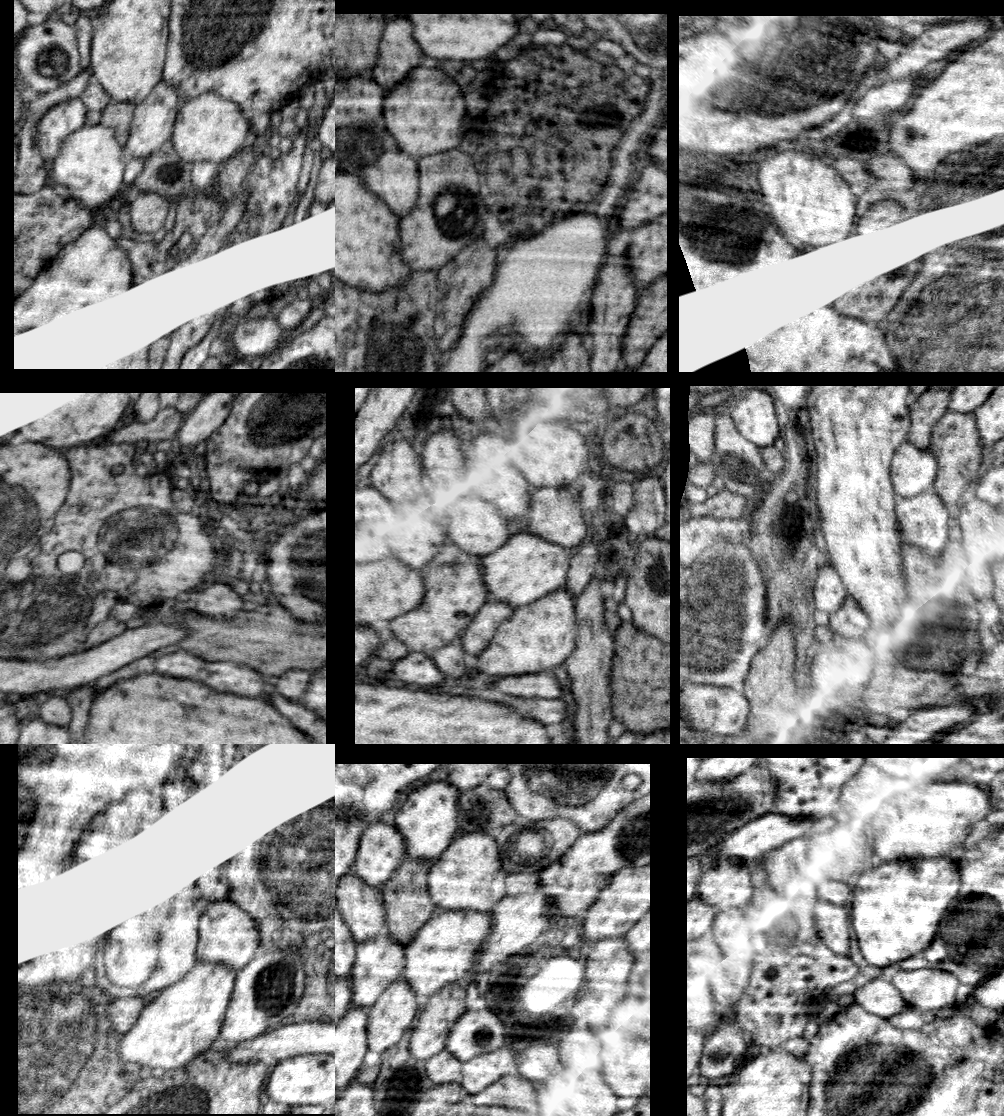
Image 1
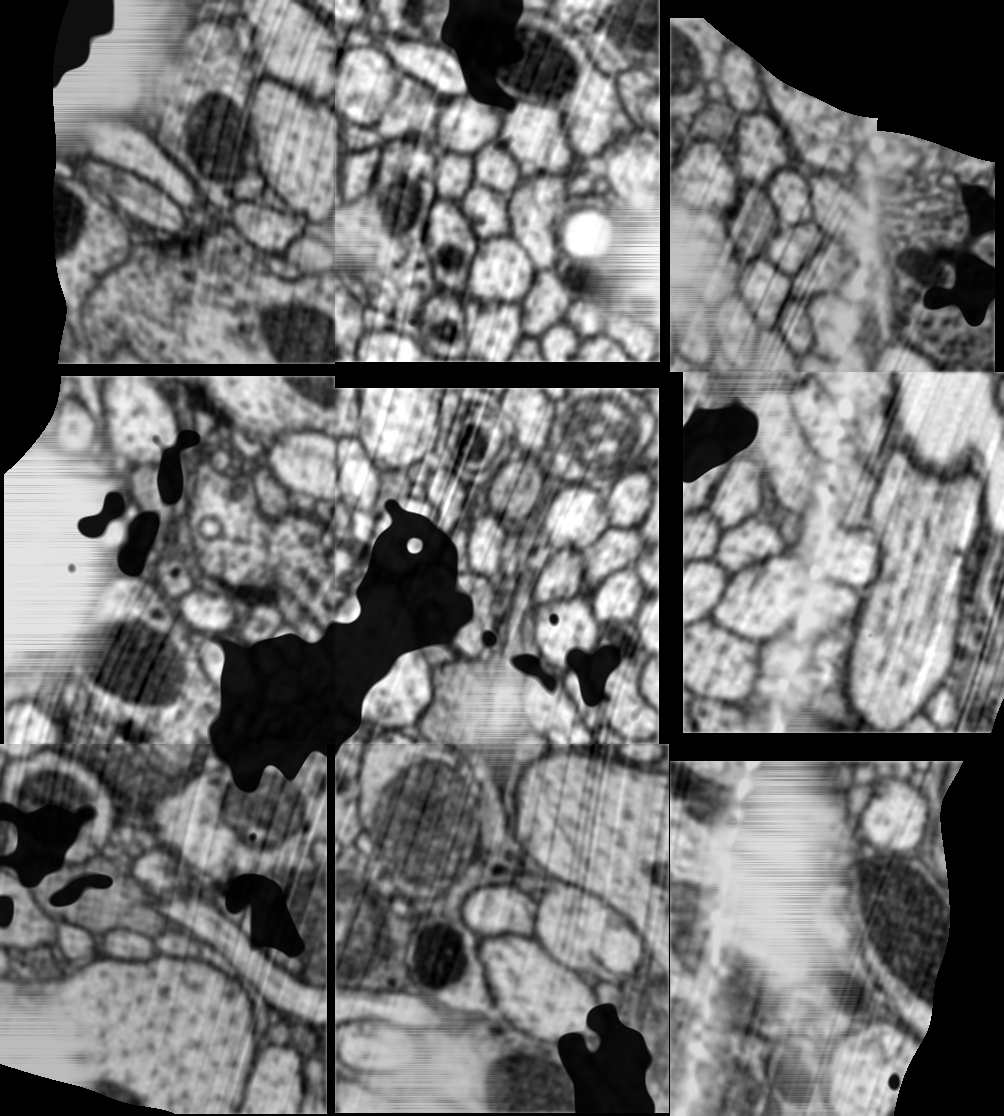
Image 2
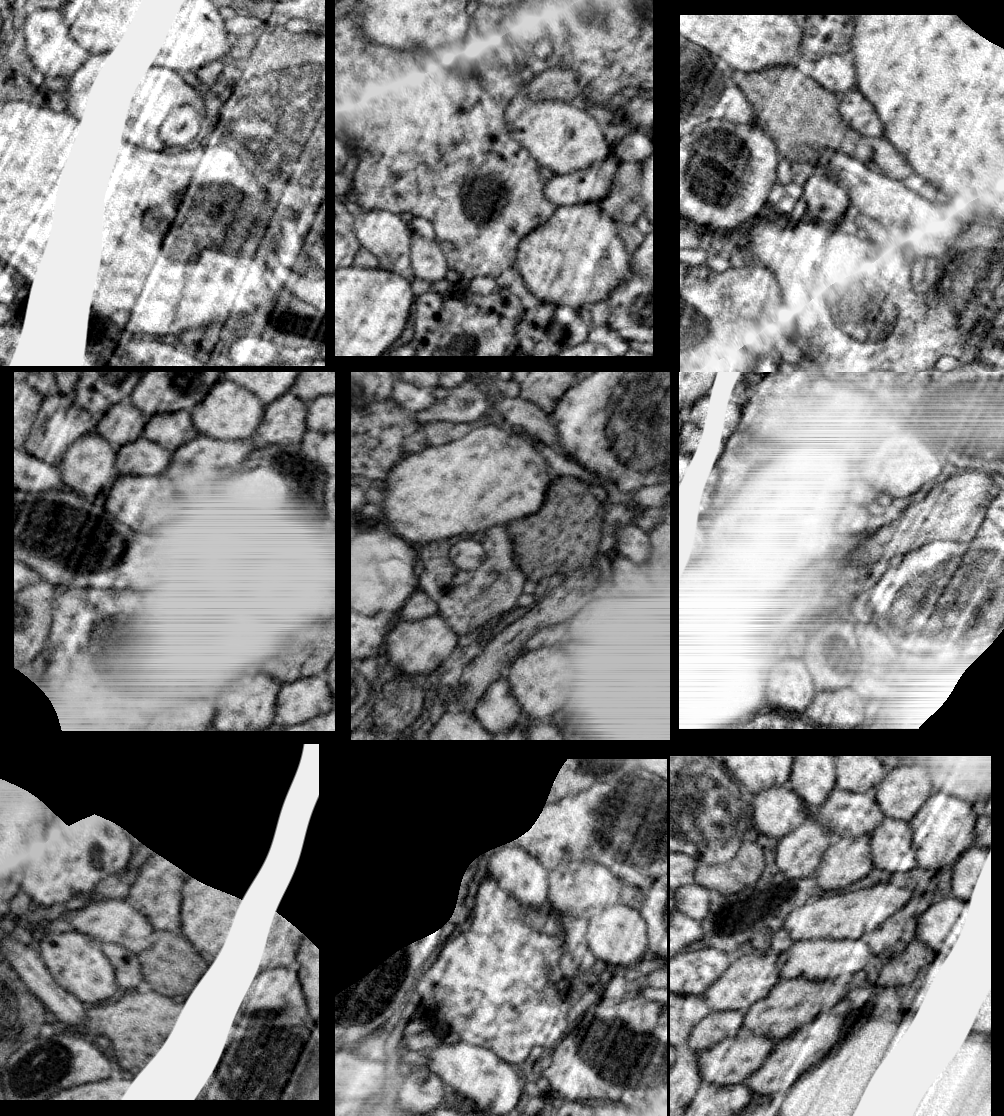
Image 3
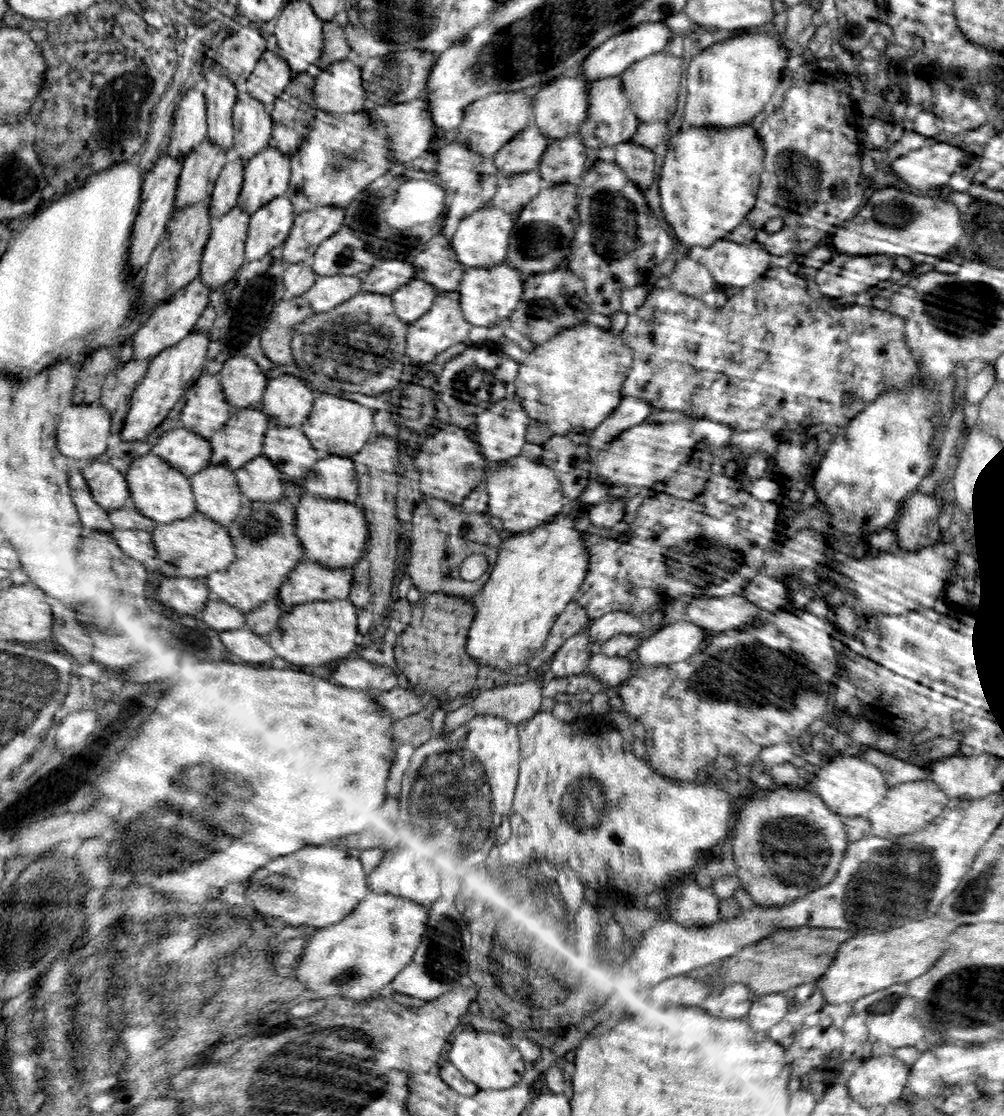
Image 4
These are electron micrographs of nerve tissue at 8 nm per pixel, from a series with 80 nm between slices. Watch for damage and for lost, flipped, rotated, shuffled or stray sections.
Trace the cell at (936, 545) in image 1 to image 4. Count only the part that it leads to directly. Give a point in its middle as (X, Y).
(106, 483)

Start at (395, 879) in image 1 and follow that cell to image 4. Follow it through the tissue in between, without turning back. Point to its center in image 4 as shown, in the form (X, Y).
(293, 114)

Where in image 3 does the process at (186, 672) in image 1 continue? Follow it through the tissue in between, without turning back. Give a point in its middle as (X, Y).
(893, 164)

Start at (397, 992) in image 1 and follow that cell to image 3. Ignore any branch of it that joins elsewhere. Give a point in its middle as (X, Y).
(693, 971)

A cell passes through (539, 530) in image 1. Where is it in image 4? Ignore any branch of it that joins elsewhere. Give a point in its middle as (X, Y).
(335, 478)

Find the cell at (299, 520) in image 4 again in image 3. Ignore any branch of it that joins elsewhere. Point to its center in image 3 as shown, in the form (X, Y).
(543, 680)

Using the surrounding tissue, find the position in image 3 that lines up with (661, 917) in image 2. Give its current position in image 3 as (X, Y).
(185, 182)

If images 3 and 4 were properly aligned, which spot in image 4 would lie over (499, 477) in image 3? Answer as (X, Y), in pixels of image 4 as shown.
(506, 638)

